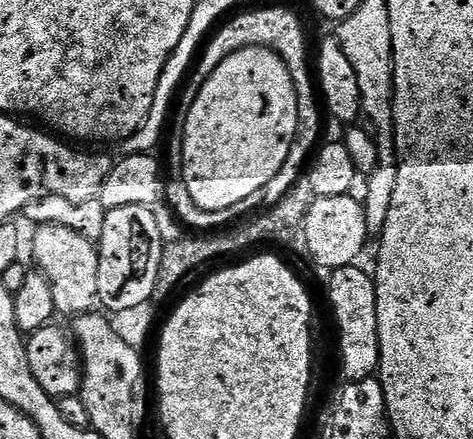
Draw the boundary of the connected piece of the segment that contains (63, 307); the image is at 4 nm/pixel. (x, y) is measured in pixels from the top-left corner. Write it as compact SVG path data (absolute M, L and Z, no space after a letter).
M41 226L35 233L32 250L36 253L37 264L40 265L37 266L39 273L43 274L52 286L57 311L61 315L64 313L72 314L71 316L91 311L98 302L96 293L100 259L99 249L94 245L93 239L61 226Z

